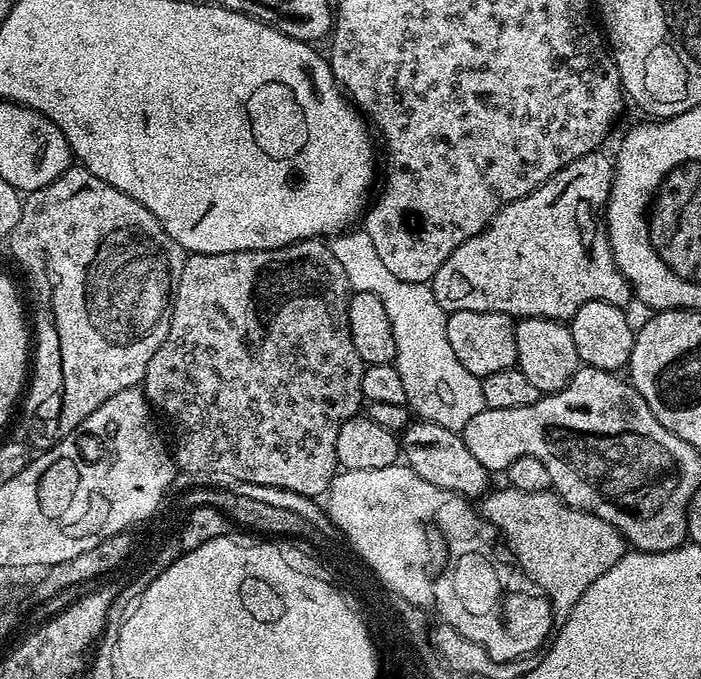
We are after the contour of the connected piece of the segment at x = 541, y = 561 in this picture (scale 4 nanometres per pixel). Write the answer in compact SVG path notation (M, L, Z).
M503 487L483 497L482 514L496 527L527 579L547 596L553 617L566 617L584 591L624 557L624 535L610 522L602 522L602 518L570 506L555 491L526 494L526 490Z

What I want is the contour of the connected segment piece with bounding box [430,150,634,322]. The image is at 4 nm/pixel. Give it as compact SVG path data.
M604 150L586 154L582 158L570 162L570 166L562 166L562 170L558 170L558 174L554 174L549 180L542 182L542 186L538 186L530 194L526 194L506 205L489 222L487 228L483 228L474 238L462 242L462 246L458 246L458 250L454 250L454 254L450 254L450 258L446 258L446 262L442 262L442 266L436 272L436 277L430 282L434 298L438 298L438 302L447 313L457 312L458 310L478 310L479 312L506 314L513 318L529 316L530 318L546 318L547 320L559 320L561 322L571 321L573 314L582 306L586 306L586 302L601 300L602 302L610 302L619 308L628 306L630 302L633 303L632 287L622 274L622 270L618 270L618 266L614 262L614 254L610 250L610 242L608 241L608 230L603 221L604 210L608 207L608 195L612 189L612 179L615 173L613 157L609 153L607 156Z

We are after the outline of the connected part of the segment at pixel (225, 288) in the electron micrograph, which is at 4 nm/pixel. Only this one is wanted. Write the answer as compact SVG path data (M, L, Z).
M313 238L310 240L300 240L298 243L288 244L286 247L278 247L270 251L228 251L222 254L202 254L201 252L189 255L182 266L182 278L178 278L178 290L176 297L172 303L172 321L170 322L170 330L166 334L166 338L162 342L162 346L158 346L158 350L154 350L154 358L150 358L150 366L146 366L146 374L142 381L142 391L148 403L152 405L157 413L164 412L166 419L172 423L172 432L176 435L176 444L174 440L174 459L177 469L181 473L184 472L209 472L212 476L229 476L230 479L236 480L240 484L257 484L262 487L281 488L284 491L293 491L294 494L311 496L320 498L328 491L328 484L335 478L338 465L336 462L336 447L338 446L338 430L342 430L342 426L352 416L357 415L362 408L362 374L365 365L362 358L358 358L358 350L354 347L354 340L350 338L349 330L349 298L351 296L351 288L349 286L349 278L346 276L346 270L343 269L338 258L334 257L331 247L324 243L321 239Z

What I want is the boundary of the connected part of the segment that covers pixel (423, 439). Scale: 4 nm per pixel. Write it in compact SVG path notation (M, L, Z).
M417 419L415 422L409 423L408 427L404 429L399 437L399 442L403 463L412 468L414 474L418 474L418 478L426 478L426 482L430 482L430 486L438 486L442 490L456 492L459 496L465 498L480 498L489 491L488 479L490 479L490 473L488 469L482 466L482 462L478 462L478 458L474 458L474 454L470 454L461 433L451 432L446 430L446 426L431 424L428 420Z

